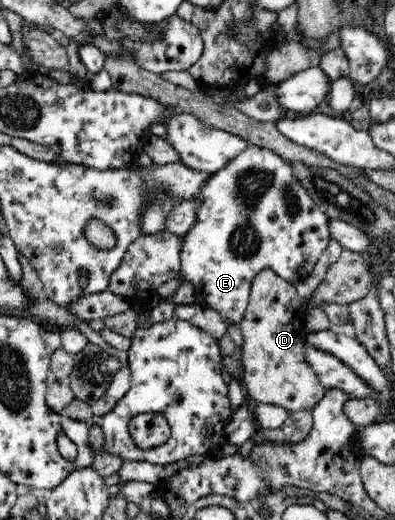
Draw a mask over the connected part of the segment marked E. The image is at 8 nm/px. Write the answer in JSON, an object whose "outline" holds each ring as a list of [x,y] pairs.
{"outline":[[[249,145],[223,169],[211,173],[197,199],[200,202],[197,221],[183,236],[180,275],[203,296],[209,309],[219,313],[226,327],[231,324],[237,327],[243,321],[252,282],[259,272],[269,269],[289,282],[299,281],[313,270],[332,240],[328,222],[332,215],[311,199],[293,175],[291,163],[285,163],[279,154],[269,148]]]}

